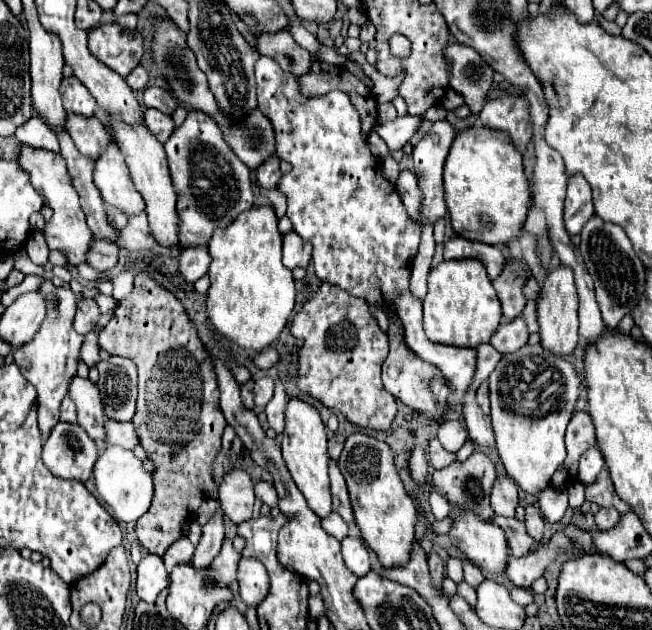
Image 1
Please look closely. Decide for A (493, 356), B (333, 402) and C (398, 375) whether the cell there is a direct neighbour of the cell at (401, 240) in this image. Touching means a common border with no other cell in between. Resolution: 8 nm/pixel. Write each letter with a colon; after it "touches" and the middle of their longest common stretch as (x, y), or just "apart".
A: touches (476, 367)
B: touches (345, 290)
C: touches (423, 360)

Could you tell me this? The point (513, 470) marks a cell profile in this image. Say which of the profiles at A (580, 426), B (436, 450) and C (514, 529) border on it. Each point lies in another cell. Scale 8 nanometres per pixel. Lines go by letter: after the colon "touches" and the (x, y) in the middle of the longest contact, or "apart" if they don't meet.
A: touches (564, 438)
B: apart
C: apart

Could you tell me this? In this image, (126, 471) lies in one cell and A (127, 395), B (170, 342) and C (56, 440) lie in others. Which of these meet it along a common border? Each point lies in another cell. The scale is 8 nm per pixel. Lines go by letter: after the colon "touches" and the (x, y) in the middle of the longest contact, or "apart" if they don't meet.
A: apart
B: touches (150, 501)
C: touches (95, 462)

